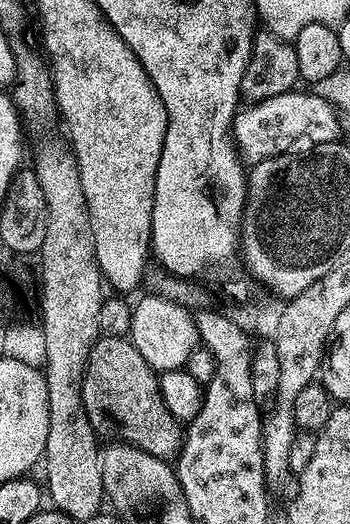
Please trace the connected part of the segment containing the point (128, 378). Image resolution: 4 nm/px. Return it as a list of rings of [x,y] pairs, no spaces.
[[[105,335],[97,339],[90,349],[90,357],[84,370],[82,401],[93,427],[100,429],[103,428],[103,423],[116,423],[117,429],[120,430],[119,438],[123,442],[132,443],[138,449],[165,461],[175,460],[179,455],[180,447],[184,444],[185,428],[181,420],[172,416],[170,409],[166,409],[166,401],[162,401],[157,372],[152,370],[152,366],[142,357],[142,353],[138,353],[131,338]]]

